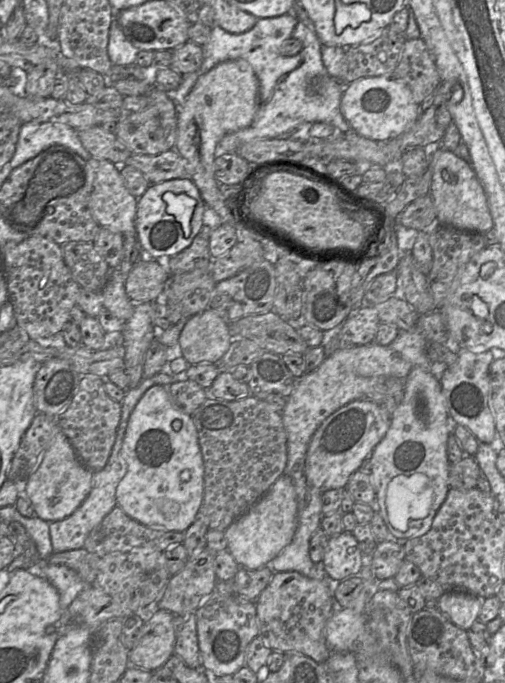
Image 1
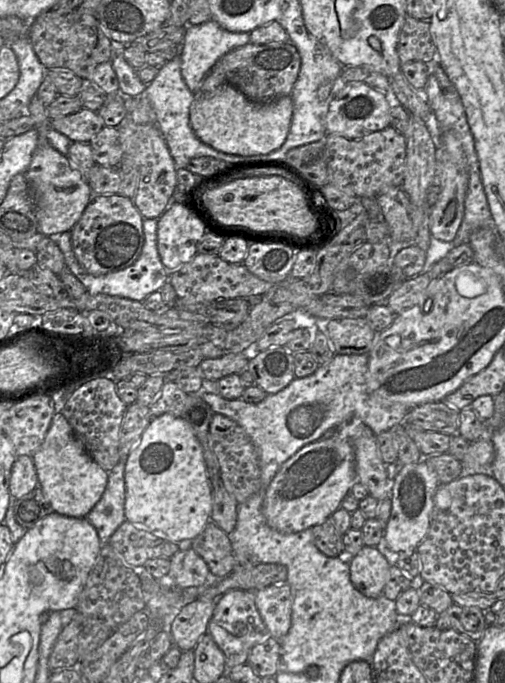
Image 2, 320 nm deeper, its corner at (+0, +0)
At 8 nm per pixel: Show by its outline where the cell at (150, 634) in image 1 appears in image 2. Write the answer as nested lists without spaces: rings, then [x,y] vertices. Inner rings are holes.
[[[197,599],[184,606],[170,627],[173,645],[181,651],[193,650],[208,632],[208,624],[215,608],[215,601]]]

